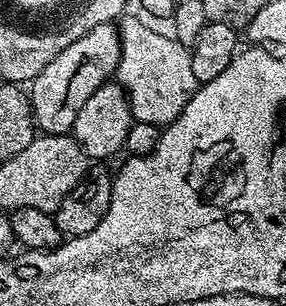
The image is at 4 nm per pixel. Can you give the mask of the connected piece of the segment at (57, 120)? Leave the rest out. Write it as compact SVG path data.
M113 23L97 26L94 30L87 31L81 39L76 39L75 43L71 43L65 51L60 51L59 55L55 56L55 59L32 80L33 90L30 88L27 93L29 103L33 107L33 120L36 128L42 134L68 134L75 123L75 115L79 115L79 111L83 108L83 103L87 103L87 99L91 99L91 95L95 95L95 91L99 91L99 87L106 84L116 74L120 58L121 34L118 26Z

